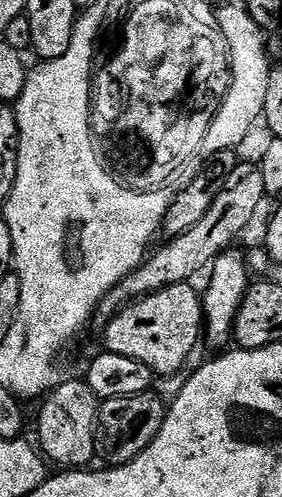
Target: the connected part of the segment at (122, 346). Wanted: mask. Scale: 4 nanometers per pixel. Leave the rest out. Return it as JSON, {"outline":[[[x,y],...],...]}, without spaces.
{"outline":[[[190,282],[164,287],[125,306],[105,323],[105,349],[112,354],[140,360],[155,376],[174,374],[190,358],[204,334],[202,299]]]}

